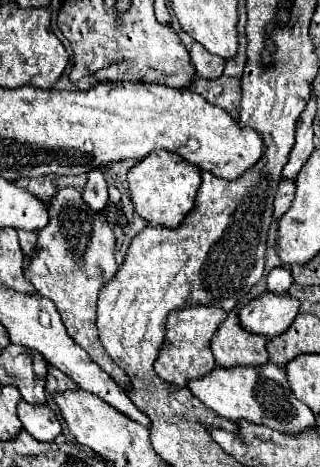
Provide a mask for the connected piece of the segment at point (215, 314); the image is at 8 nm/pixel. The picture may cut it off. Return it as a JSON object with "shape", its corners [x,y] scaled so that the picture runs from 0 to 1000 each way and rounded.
{"shape":[[[613,655],[613,660],[525,672],[519,732],[481,779],[488,801],[513,818],[556,827],[556,831],[581,831],[594,814],[619,814],[619,809],[638,809],[644,801],[656,801],[675,784],[663,749],[656,749],[656,728],[706,677],[713,672],[700,664],[688,664],[681,655]]]}

